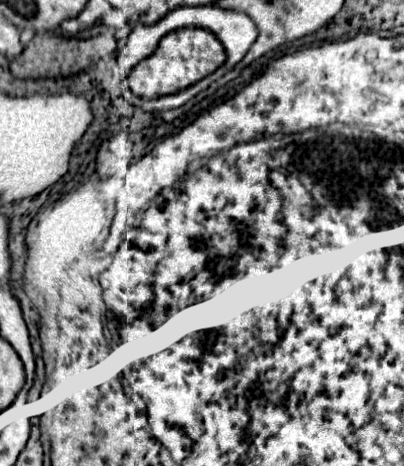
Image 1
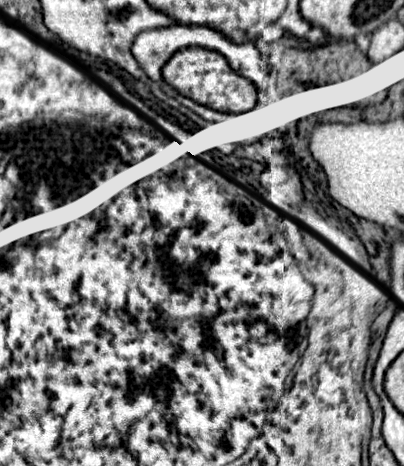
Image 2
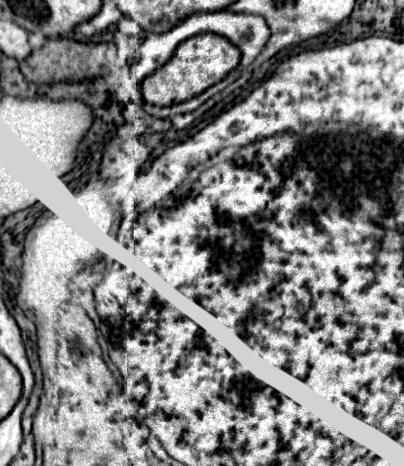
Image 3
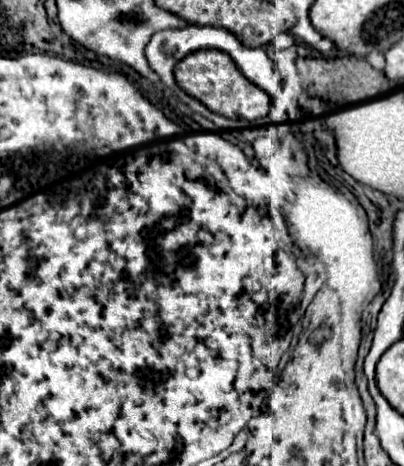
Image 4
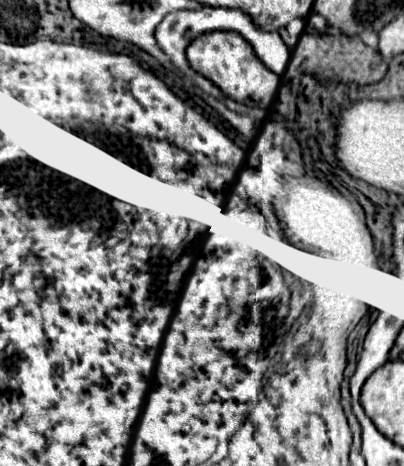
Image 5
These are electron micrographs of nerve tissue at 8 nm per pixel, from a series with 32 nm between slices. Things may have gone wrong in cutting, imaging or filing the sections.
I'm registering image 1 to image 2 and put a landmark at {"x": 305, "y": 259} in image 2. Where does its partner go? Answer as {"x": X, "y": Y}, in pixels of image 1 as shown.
{"x": 106, "y": 249}

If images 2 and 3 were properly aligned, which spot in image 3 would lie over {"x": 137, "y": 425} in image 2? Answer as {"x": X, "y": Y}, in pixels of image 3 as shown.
{"x": 269, "y": 431}

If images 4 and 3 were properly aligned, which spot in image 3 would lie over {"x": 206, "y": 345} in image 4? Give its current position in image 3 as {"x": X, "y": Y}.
{"x": 191, "y": 355}

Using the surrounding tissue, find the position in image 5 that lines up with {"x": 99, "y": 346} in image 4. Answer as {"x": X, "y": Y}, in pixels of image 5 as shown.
{"x": 107, "y": 371}

